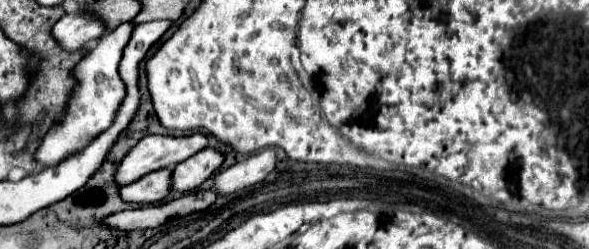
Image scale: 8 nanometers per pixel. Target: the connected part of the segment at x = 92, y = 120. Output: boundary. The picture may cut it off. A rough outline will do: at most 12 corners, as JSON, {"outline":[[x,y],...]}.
{"outline":[[133,24],[103,34],[73,70],[65,114],[35,154],[59,164],[111,126]]}

